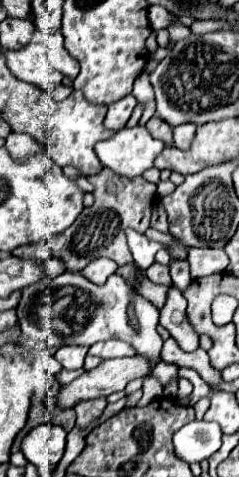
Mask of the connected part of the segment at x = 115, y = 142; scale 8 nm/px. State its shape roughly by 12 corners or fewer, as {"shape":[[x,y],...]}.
{"shape":[[146,126],[122,128],[94,148],[100,162],[136,178],[166,144]]}

